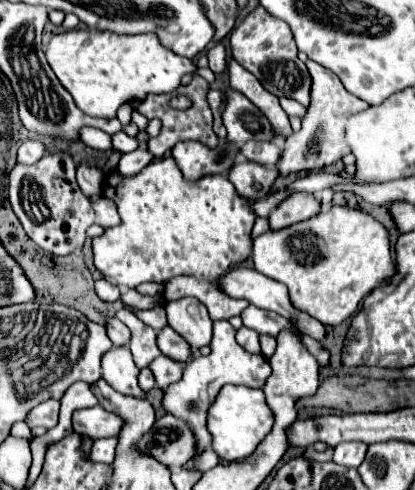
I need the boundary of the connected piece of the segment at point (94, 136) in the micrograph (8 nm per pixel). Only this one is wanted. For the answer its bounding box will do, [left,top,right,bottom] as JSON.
[78,127,112,151]

